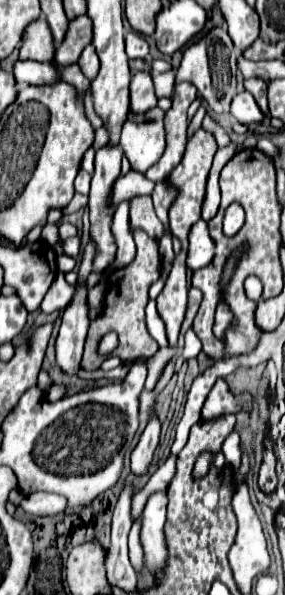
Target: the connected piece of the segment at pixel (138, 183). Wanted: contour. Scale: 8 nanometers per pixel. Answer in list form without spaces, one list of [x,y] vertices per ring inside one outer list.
[[[130,170],[126,175],[120,176],[112,189],[112,200],[128,200],[132,196],[151,195],[155,183],[148,180],[144,174]]]

